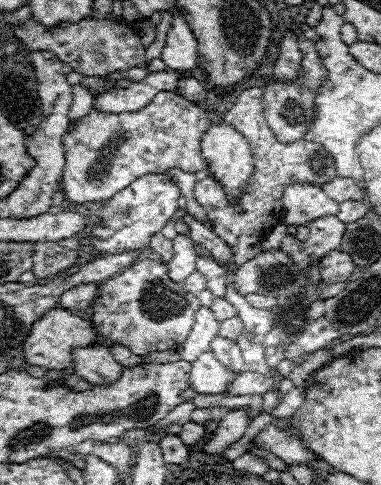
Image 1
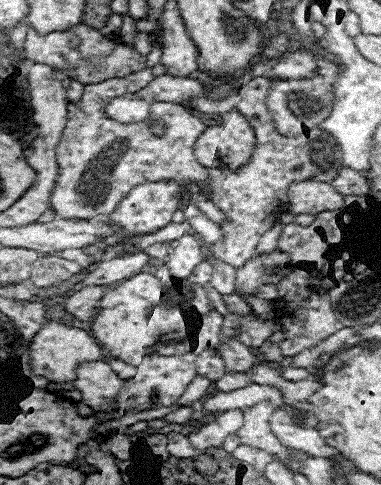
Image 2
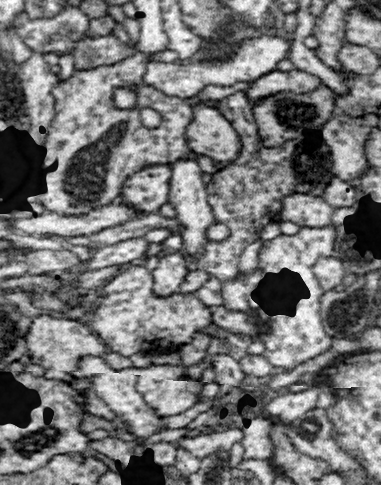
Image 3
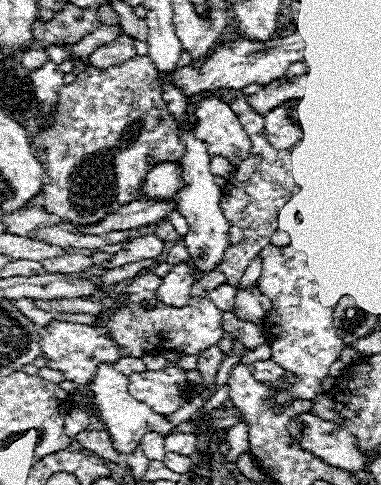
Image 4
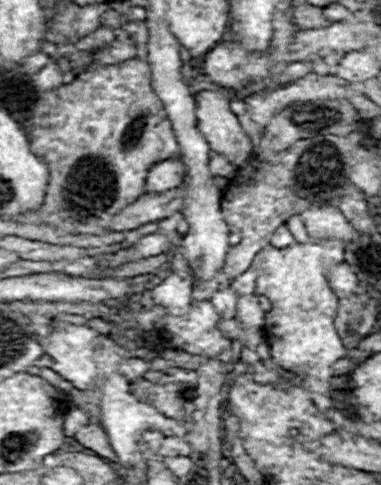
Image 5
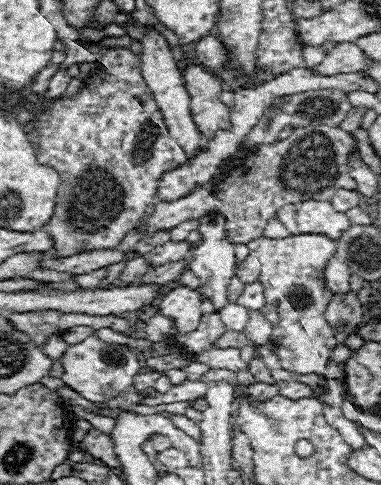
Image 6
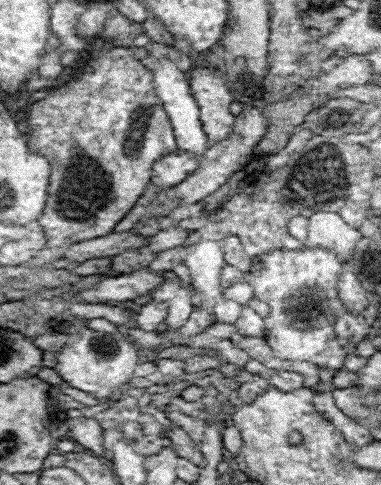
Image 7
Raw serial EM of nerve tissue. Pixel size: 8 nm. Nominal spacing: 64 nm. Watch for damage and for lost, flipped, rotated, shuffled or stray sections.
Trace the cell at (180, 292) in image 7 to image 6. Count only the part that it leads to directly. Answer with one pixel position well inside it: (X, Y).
(184, 305)

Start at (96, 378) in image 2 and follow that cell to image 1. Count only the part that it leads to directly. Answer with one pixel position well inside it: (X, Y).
(97, 365)

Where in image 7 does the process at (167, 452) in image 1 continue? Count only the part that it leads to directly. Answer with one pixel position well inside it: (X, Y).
(187, 472)

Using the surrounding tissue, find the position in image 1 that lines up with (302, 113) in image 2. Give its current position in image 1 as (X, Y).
(299, 123)

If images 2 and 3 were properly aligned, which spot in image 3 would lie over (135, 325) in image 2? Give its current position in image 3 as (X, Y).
(127, 314)

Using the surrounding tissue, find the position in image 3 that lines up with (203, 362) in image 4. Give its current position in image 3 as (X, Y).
(192, 361)

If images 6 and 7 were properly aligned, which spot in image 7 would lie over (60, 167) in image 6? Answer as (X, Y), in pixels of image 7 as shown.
(51, 156)

